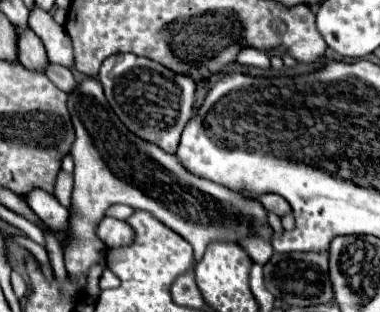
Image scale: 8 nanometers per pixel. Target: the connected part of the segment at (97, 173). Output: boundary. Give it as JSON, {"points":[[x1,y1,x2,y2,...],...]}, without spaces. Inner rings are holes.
{"points":[[96,79,82,81,68,95,68,111,76,129,76,141,70,151,76,169,72,201,68,207,70,225,60,245,68,279,78,289,88,291,88,271,106,253,106,245,98,239,96,229,106,209,114,203,152,213,166,227,190,241,196,259,202,259,206,247,214,241,240,243,246,237,258,237,260,227,270,227,268,211,262,209,260,201,190,175,174,155,150,141,134,137,110,109,102,85]]}

